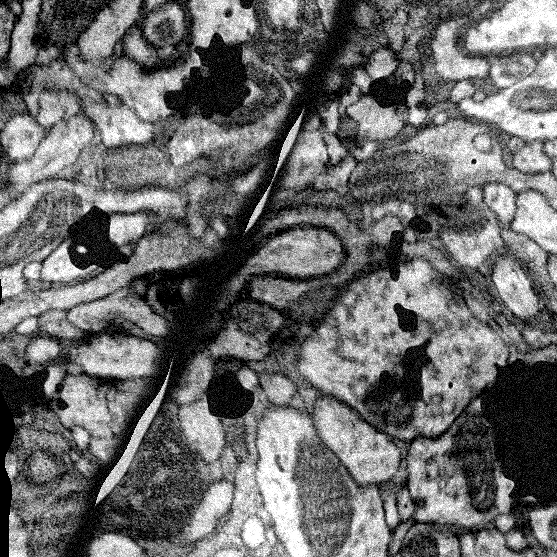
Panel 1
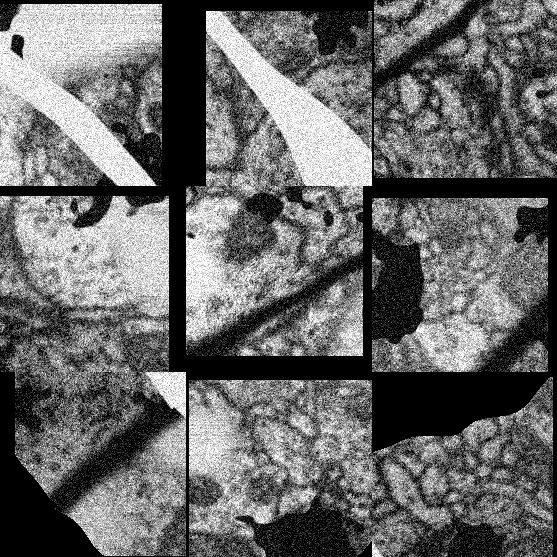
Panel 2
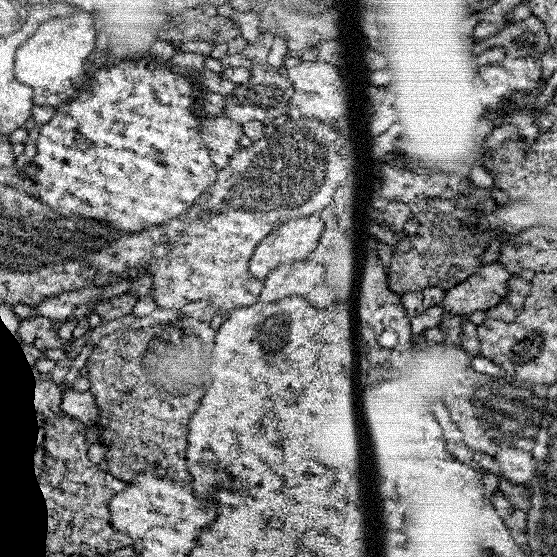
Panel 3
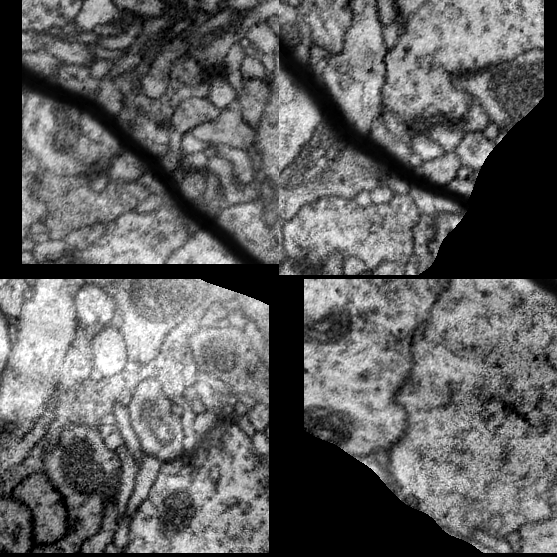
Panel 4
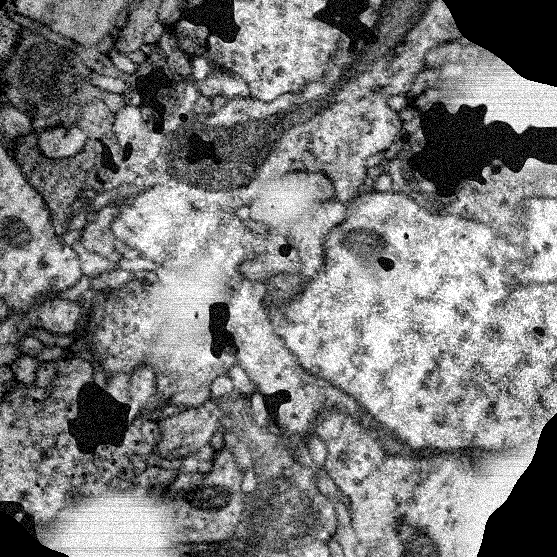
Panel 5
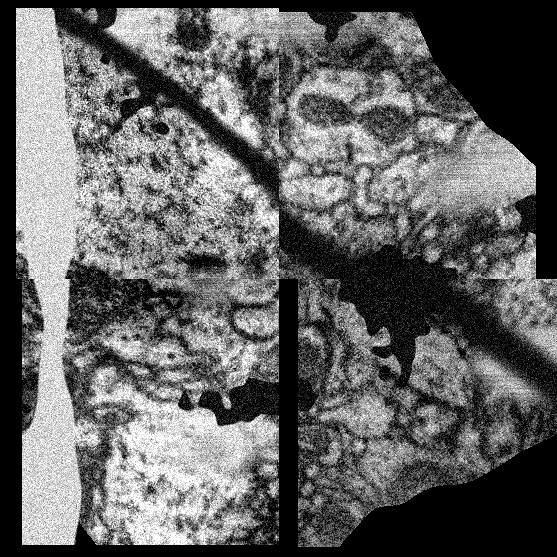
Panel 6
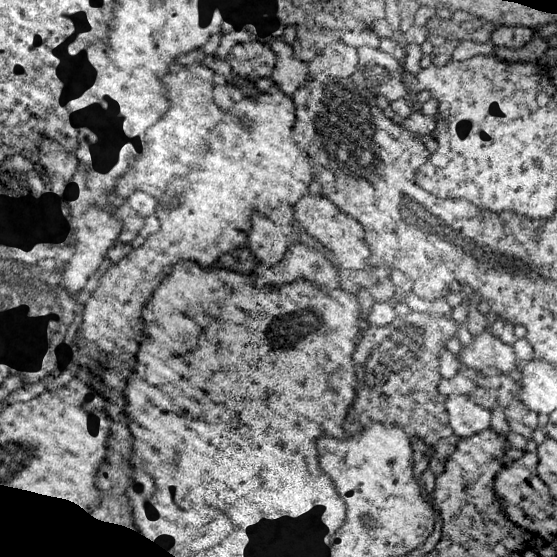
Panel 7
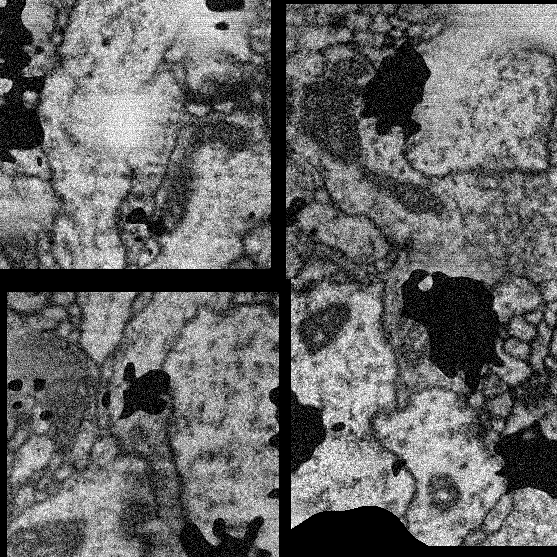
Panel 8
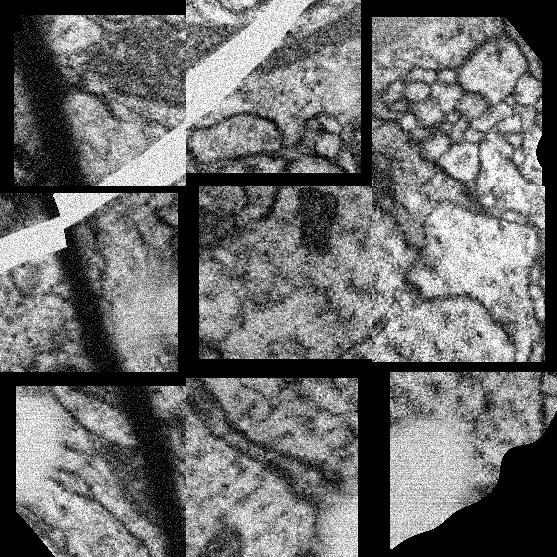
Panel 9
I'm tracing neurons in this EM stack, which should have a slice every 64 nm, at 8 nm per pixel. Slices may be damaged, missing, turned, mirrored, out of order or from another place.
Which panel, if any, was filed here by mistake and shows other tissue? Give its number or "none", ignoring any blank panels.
1

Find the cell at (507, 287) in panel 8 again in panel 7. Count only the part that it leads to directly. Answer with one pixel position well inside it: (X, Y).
(485, 349)

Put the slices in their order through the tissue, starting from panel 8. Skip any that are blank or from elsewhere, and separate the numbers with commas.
8, 7, 9, 5, 3, 2, 6, 4

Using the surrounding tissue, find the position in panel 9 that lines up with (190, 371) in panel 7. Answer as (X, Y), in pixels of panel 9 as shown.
(276, 350)

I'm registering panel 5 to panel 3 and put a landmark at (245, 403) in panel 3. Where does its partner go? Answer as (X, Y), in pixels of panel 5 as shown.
(434, 253)

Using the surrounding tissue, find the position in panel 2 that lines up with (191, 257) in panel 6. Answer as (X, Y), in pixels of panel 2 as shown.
(231, 250)

